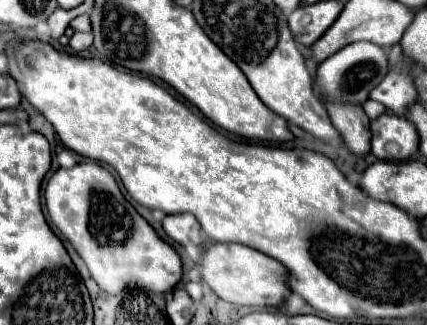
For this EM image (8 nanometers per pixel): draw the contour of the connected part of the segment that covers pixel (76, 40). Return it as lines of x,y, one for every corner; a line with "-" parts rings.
75,32
75,34
71,36
71,42
69,42
69,46
71,46
75,52
87,50
91,44
93,44
93,38
91,38
91,34
87,34
87,32

